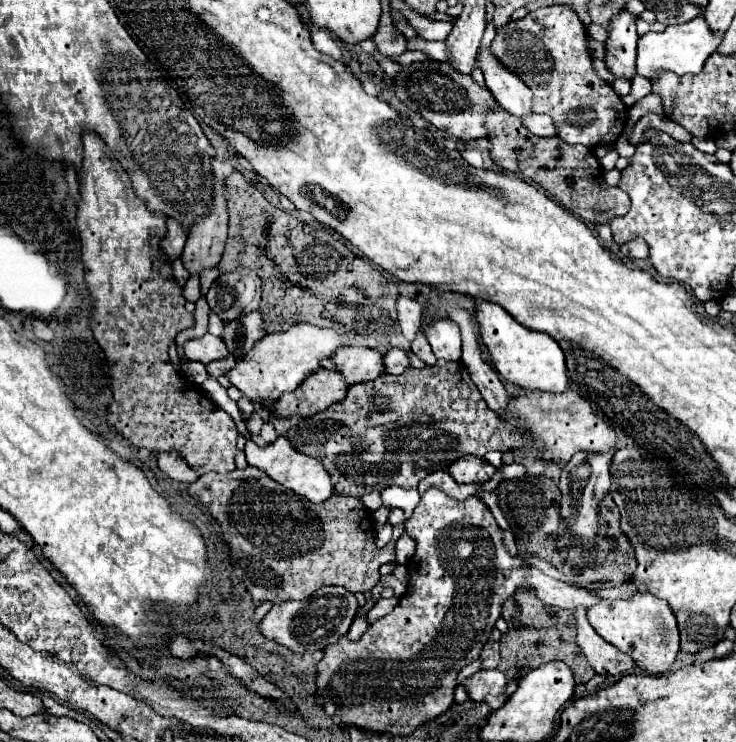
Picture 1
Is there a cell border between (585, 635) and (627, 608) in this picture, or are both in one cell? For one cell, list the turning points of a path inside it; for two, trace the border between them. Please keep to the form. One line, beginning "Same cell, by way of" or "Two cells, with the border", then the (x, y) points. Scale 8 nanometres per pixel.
Two cells, with the border (587, 610), (588, 621), (596, 630), (596, 633), (622, 653), (629, 655), (634, 660), (636, 669)

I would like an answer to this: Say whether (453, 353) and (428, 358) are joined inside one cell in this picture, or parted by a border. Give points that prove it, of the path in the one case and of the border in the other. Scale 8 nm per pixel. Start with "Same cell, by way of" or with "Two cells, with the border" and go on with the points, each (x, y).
Two cells, with the border (424, 325), (423, 330), (426, 332), (428, 343), (430, 343), (433, 354), (436, 356), (437, 360)

